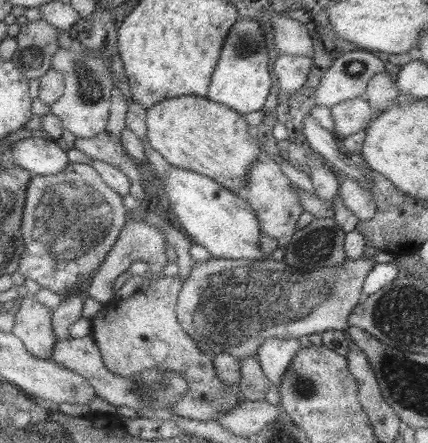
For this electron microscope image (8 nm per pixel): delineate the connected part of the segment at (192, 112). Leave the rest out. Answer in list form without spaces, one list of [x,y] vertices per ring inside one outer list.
[[[194,95],[164,99],[143,114],[151,147],[171,166],[206,175],[228,190],[244,195],[247,172],[259,158],[261,146],[249,133],[244,116],[222,103]]]

